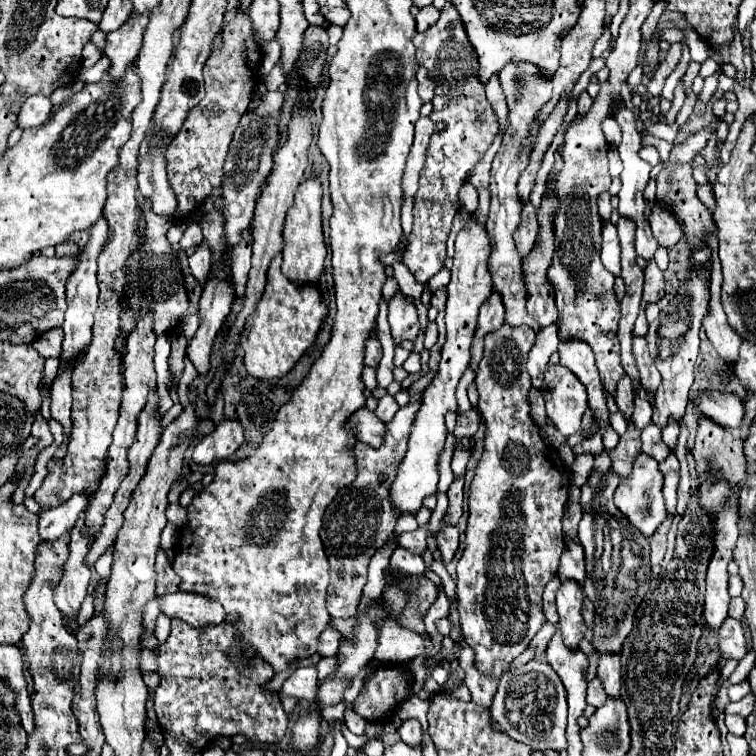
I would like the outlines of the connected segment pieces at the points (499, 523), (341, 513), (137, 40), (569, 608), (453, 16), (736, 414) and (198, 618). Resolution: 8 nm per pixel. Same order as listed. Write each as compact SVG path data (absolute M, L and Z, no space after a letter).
M503 323L497 331L491 331L485 335L485 349L483 349L483 359L479 361L479 371L475 377L475 385L479 391L479 413L485 421L485 451L479 459L479 465L475 469L475 477L469 485L469 519L467 519L467 529L465 529L465 549L461 553L461 559L457 563L457 603L459 603L459 617L461 617L461 629L463 629L463 637L465 643L475 651L475 667L483 673L483 675L493 675L493 677L501 677L509 665L527 649L529 641L535 637L535 633L541 629L541 625L545 623L543 619L543 609L541 609L541 595L545 585L557 575L557 567L559 567L559 555L563 553L563 531L561 531L561 517L563 517L563 507L567 503L567 489L569 483L565 479L565 469L561 469L561 465L557 463L557 449L553 449L551 445L547 445L541 437L539 427L533 423L533 419L529 417L529 403L527 403L527 393L531 389L531 379L527 373L527 359L529 359L529 351L535 345L535 331L529 325L519 325L513 327L509 323Z
M423 393L417 397L409 395L409 404L399 408L393 419L385 425L381 447L375 449L363 441L353 445L357 455L357 477L349 487L343 487L325 509L321 541L331 563L331 583L327 589L327 611L331 617L355 617L361 589L367 583L369 561L377 547L387 543L387 539L393 535L397 511L391 501L391 483L407 451L411 425L421 407L421 395Z
M131 13L127 23L123 23L123 27L111 31L105 37L105 55L111 59L111 67L109 67L109 75L113 79L119 79L121 75L125 75L127 67L133 63L133 59L139 53L141 47L141 39L143 39L143 31L147 27L147 19L149 13Z
M567 579L557 591L559 629L563 631L563 641L567 641L567 647L571 649L577 649L577 643L583 639L585 633L585 623L581 617L583 599L583 589L573 579Z
M449 1L441 9L439 21L431 29L417 33L413 45L417 49L417 63L425 67L427 75L435 81L433 111L429 119L437 123L437 129L431 135L425 153L425 167L419 175L419 189L413 207L413 231L403 253L403 263L419 283L427 283L445 265L447 233L451 231L453 217L461 207L457 197L459 187L467 181L469 171L499 133L499 119L485 97L483 83L477 77L479 61L467 39L463 19Z
M703 389L693 403L699 415L719 423L721 427L739 427L743 421L743 399L733 393Z
M171 593L163 595L159 599L161 611L169 617L177 617L185 621L191 627L209 627L209 625L221 625L225 621L225 609L219 607L217 601L211 601L209 597L197 595L197 593Z

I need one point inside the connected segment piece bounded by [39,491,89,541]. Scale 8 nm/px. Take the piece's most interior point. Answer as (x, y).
(52, 524)

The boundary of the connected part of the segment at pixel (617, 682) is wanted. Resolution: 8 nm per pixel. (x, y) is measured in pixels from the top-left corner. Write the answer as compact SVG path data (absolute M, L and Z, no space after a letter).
M603 655L603 663L599 663L599 679L609 699L619 699L621 693L621 663L619 655Z

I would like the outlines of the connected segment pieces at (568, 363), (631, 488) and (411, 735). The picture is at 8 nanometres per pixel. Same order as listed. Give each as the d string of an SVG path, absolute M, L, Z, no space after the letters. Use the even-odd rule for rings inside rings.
M567 339L559 343L557 351L561 355L561 363L567 369L571 369L575 375L579 375L581 383L587 387L589 407L593 409L595 419L601 423L601 429L605 429L609 425L609 409L605 405L603 385L599 379L599 371L595 367L595 357L591 347L581 339Z
M639 453L633 463L631 475L627 475L615 491L615 505L623 511L629 523L639 531L643 531L643 535L647 537L653 535L653 531L657 531L657 527L665 519L665 503L663 503L661 487L663 487L663 475L657 469L657 461L651 459L649 455Z
M409 719L409 721L403 721L401 729L399 729L399 735L401 735L401 741L407 741L407 743L421 743L421 725L419 721L415 719Z

